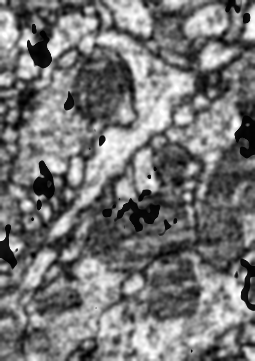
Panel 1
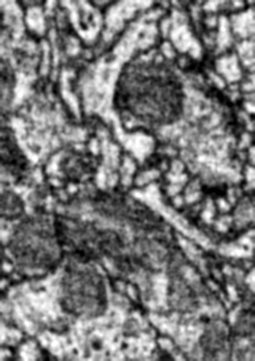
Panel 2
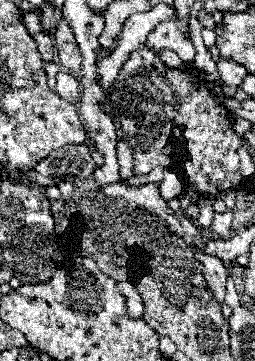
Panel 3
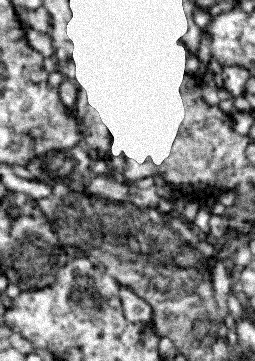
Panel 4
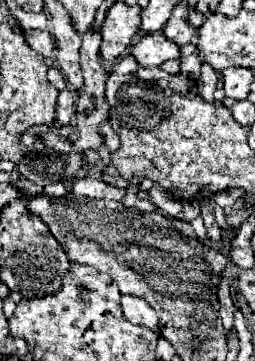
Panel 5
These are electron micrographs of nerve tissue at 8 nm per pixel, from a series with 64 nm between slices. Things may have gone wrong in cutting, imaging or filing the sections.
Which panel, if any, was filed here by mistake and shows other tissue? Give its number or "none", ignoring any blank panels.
none

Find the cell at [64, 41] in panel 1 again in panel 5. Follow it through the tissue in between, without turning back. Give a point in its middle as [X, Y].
[155, 48]

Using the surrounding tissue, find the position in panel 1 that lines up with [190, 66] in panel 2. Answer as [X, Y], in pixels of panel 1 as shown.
[64, 66]

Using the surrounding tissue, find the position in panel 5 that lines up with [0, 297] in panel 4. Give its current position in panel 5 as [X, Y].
[0, 297]

